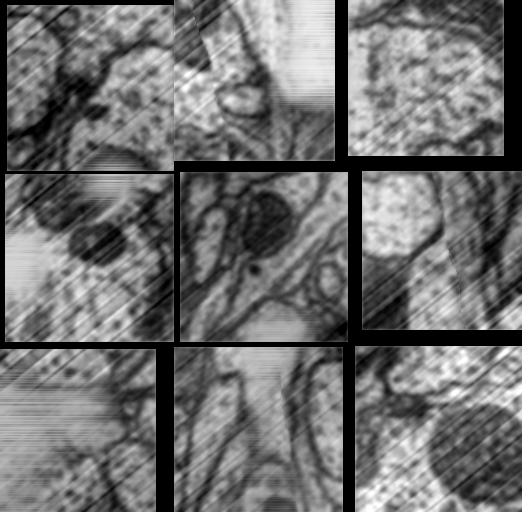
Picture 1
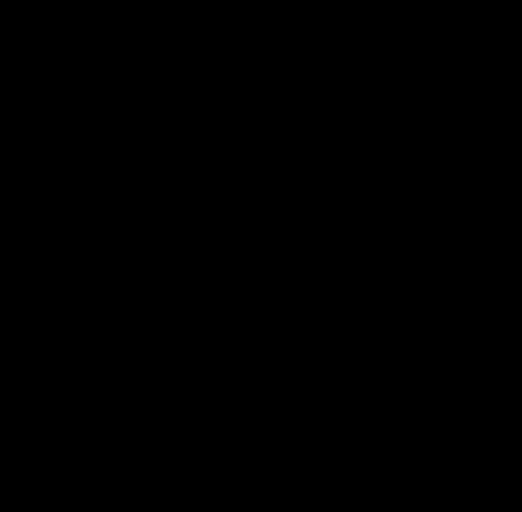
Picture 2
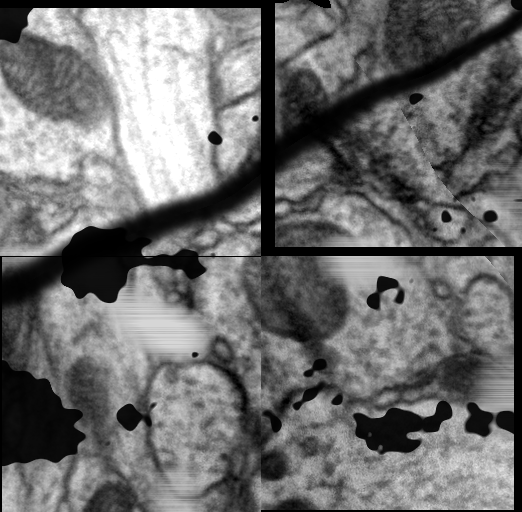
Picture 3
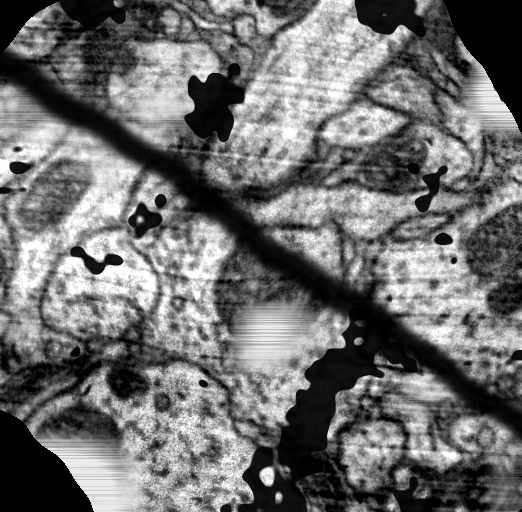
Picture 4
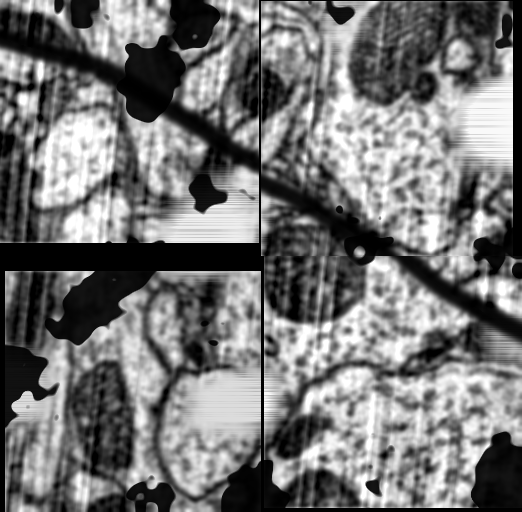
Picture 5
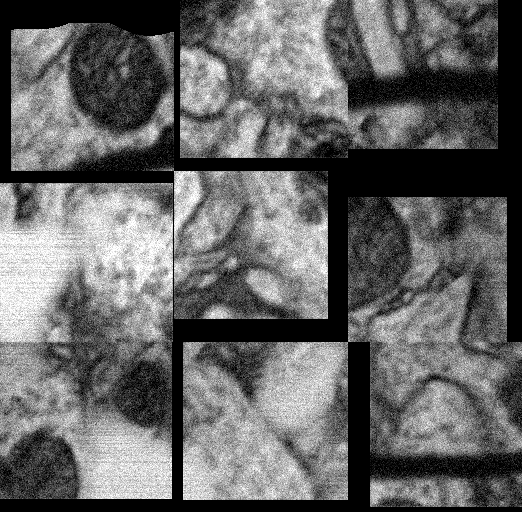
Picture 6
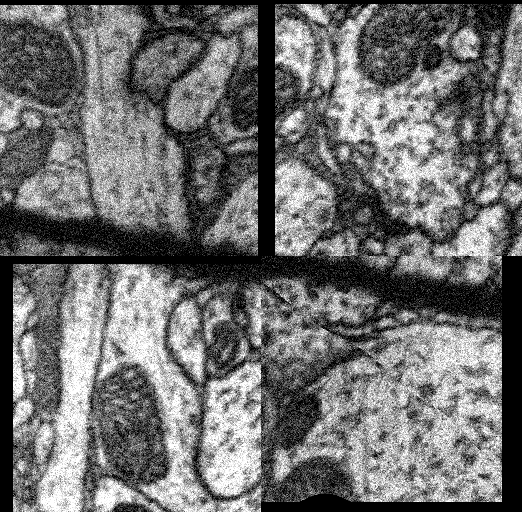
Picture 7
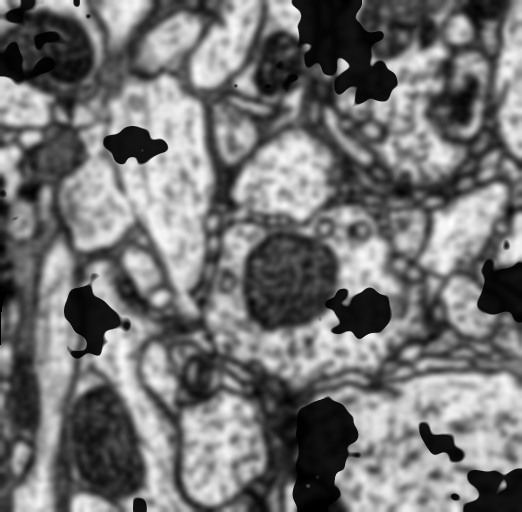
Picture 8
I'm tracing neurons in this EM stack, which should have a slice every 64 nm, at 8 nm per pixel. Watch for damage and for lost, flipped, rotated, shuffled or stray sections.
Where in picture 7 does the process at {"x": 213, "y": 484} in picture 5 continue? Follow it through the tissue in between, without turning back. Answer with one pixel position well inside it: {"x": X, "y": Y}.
{"x": 248, "y": 429}

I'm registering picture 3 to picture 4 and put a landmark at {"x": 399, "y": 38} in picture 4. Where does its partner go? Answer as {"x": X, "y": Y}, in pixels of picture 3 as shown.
{"x": 195, "y": 44}

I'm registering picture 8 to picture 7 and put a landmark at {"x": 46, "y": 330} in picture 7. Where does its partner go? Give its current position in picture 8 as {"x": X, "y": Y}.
{"x": 19, "y": 347}

